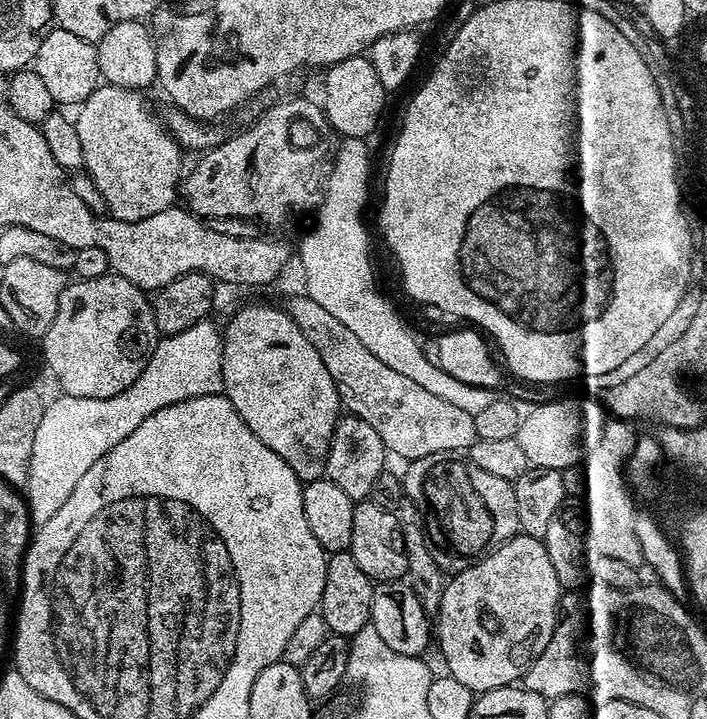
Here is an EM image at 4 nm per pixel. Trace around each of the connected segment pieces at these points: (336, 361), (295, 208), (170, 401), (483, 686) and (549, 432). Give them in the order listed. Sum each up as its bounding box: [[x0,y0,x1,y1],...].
[[286,294,477,462],[182,96,334,224],[26,320,224,526],[434,534,562,694],[516,400,606,468]]

